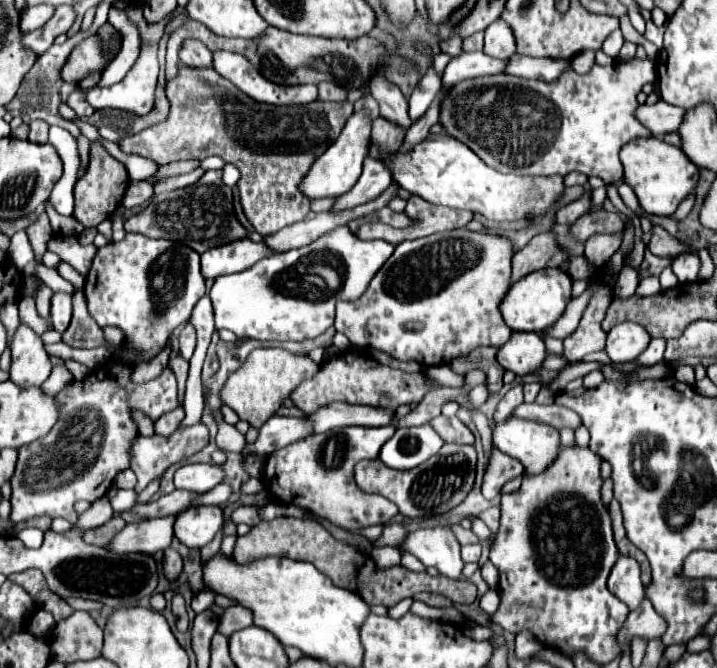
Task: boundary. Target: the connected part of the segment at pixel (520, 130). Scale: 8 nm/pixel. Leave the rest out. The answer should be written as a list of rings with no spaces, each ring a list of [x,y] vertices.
[[[648,58],[612,66],[596,64],[584,76],[568,70],[556,82],[508,74],[468,78],[442,86],[438,122],[448,136],[466,144],[498,172],[566,176],[576,170],[614,184],[622,178],[618,156],[622,146],[638,138],[652,138],[652,132],[634,116],[636,96],[648,82],[656,82],[656,64]]]

